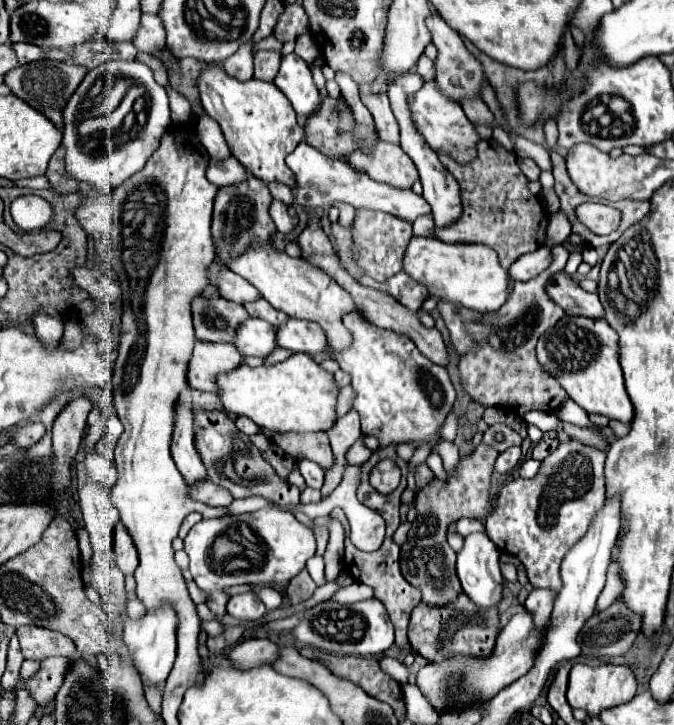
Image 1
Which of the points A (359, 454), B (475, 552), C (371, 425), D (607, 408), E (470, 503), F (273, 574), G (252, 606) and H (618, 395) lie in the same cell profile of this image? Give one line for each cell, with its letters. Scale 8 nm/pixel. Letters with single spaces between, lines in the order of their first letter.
A
B
C
D H
E
F
G

